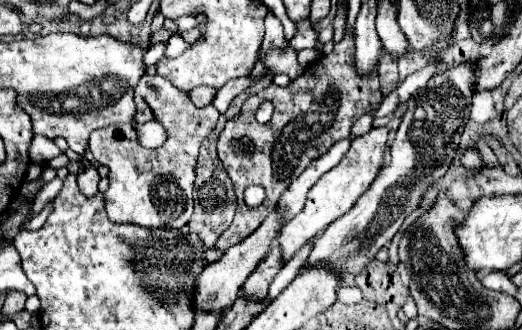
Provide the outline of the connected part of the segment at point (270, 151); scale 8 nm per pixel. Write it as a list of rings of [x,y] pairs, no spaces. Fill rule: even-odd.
[[[346,24],[346,36],[342,42],[334,46],[330,54],[324,54],[318,62],[318,72],[310,70],[304,72],[298,80],[292,80],[288,86],[280,88],[276,84],[270,84],[268,88],[252,94],[244,106],[242,106],[242,116],[232,118],[226,122],[224,130],[218,136],[218,156],[230,174],[236,196],[238,196],[238,210],[234,216],[234,222],[222,232],[222,236],[216,242],[216,248],[228,250],[230,246],[238,244],[246,236],[250,236],[262,220],[272,212],[276,202],[280,200],[282,192],[290,186],[292,176],[300,176],[312,160],[318,156],[326,154],[328,148],[350,134],[352,124],[368,112],[374,112],[382,100],[378,76],[372,76],[372,80],[360,80],[356,76],[356,64],[354,64],[354,30],[348,28]],[[262,102],[272,102],[274,112],[270,122],[258,124],[254,114],[258,112],[258,106]],[[236,136],[248,136],[256,150],[252,156],[240,156],[232,152],[228,146],[232,138]],[[250,184],[260,184],[266,190],[266,198],[260,206],[250,208],[244,202],[244,190]]]

